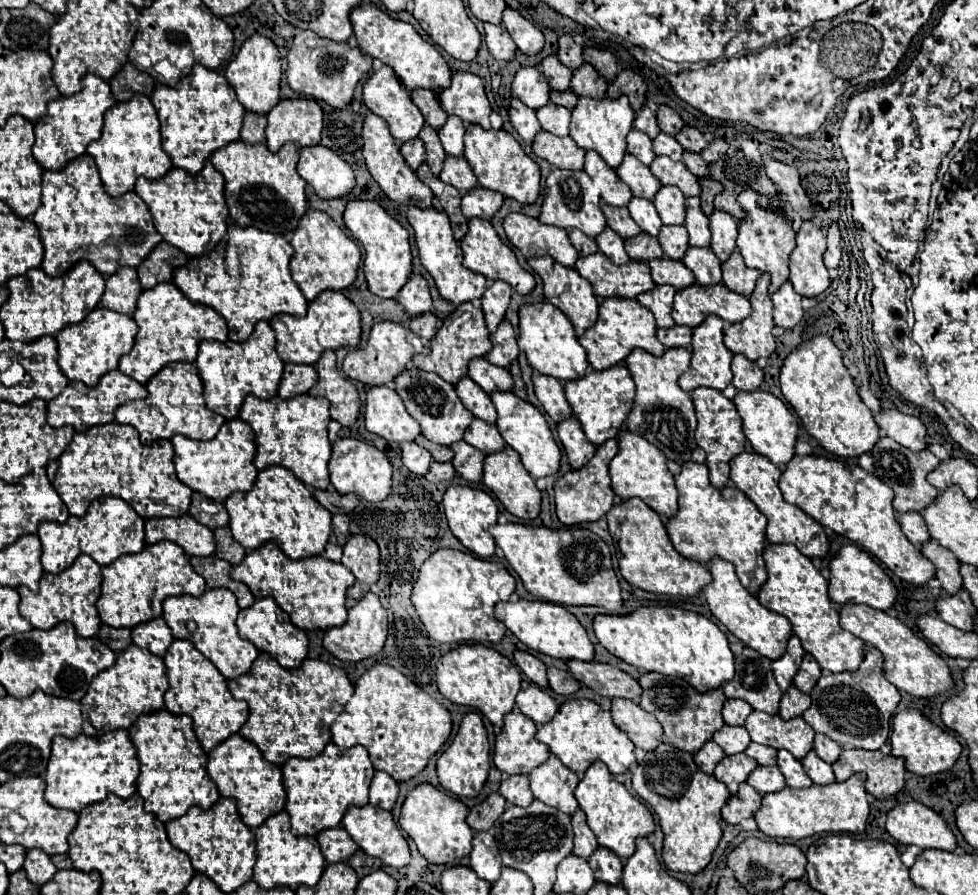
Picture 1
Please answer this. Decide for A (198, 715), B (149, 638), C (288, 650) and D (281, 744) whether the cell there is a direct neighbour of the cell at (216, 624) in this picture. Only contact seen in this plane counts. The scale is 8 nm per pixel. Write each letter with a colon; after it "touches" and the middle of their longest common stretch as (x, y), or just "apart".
A: touches (204, 655)
B: touches (169, 627)
C: touches (243, 637)
D: touches (247, 672)

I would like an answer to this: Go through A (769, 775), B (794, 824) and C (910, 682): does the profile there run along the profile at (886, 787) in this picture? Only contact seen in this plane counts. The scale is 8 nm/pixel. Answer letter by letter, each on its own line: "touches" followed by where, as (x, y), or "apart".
A: apart
B: touches (852, 775)
C: apart

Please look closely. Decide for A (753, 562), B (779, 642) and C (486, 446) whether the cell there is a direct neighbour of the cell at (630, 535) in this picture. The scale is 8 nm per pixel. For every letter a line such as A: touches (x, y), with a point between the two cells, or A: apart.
A: touches (679, 552)
B: touches (711, 580)
C: apart

